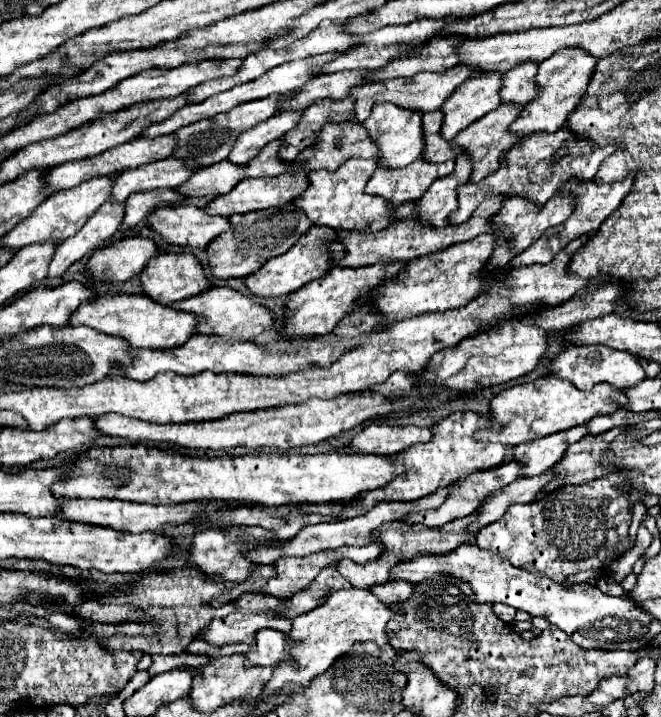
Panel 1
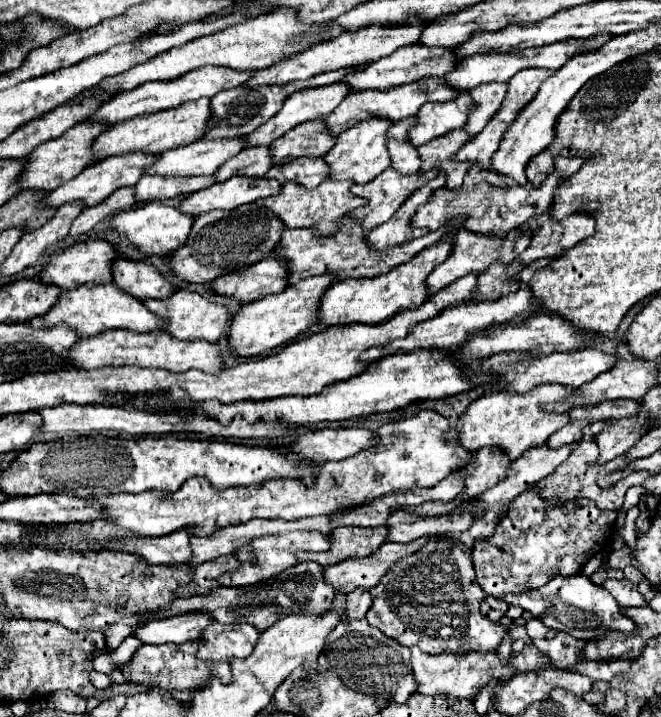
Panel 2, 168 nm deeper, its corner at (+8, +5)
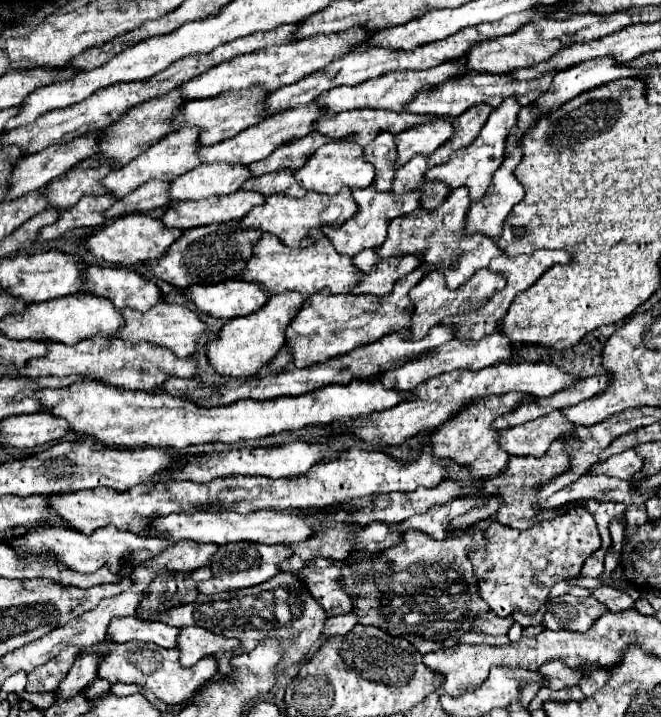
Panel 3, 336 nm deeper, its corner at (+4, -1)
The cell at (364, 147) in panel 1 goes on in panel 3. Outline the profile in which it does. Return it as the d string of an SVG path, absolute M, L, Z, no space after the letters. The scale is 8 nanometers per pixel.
M280 169L276 173L266 173L260 177L250 177L242 189L254 189L258 193L264 193L266 197L274 195L274 193L284 193L290 197L298 197L302 199L306 195L306 189L296 181L294 171L292 169Z

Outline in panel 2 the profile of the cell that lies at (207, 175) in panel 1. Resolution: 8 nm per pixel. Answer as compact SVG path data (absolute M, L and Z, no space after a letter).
M248 147L240 151L236 157L228 159L214 175L218 181L226 181L234 175L264 177L270 167L272 167L270 147Z

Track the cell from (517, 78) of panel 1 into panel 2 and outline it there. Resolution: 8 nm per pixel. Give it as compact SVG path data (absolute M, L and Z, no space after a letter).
M486 83L480 87L474 87L470 91L472 99L476 99L476 107L472 107L472 115L468 115L468 123L464 125L464 131L468 131L468 137L472 139L478 135L488 119L500 109L500 103L506 95L506 83Z

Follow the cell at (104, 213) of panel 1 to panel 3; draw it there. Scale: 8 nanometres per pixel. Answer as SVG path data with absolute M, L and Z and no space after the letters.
M148 181L144 185L140 185L138 189L134 189L132 193L128 193L126 197L118 199L106 213L106 219L116 219L116 217L124 217L130 213L148 213L152 209L158 209L162 205L168 205L168 197L164 197L164 185L168 185L168 181Z

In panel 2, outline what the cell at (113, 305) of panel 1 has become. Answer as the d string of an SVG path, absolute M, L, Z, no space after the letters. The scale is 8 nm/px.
M114 283L106 285L92 285L92 287L78 287L72 291L62 291L56 307L44 315L44 319L30 319L30 327L56 327L56 323L68 323L80 337L94 337L108 329L130 329L136 333L150 333L150 331L164 331L164 323L150 313L142 301L132 295L120 291Z

